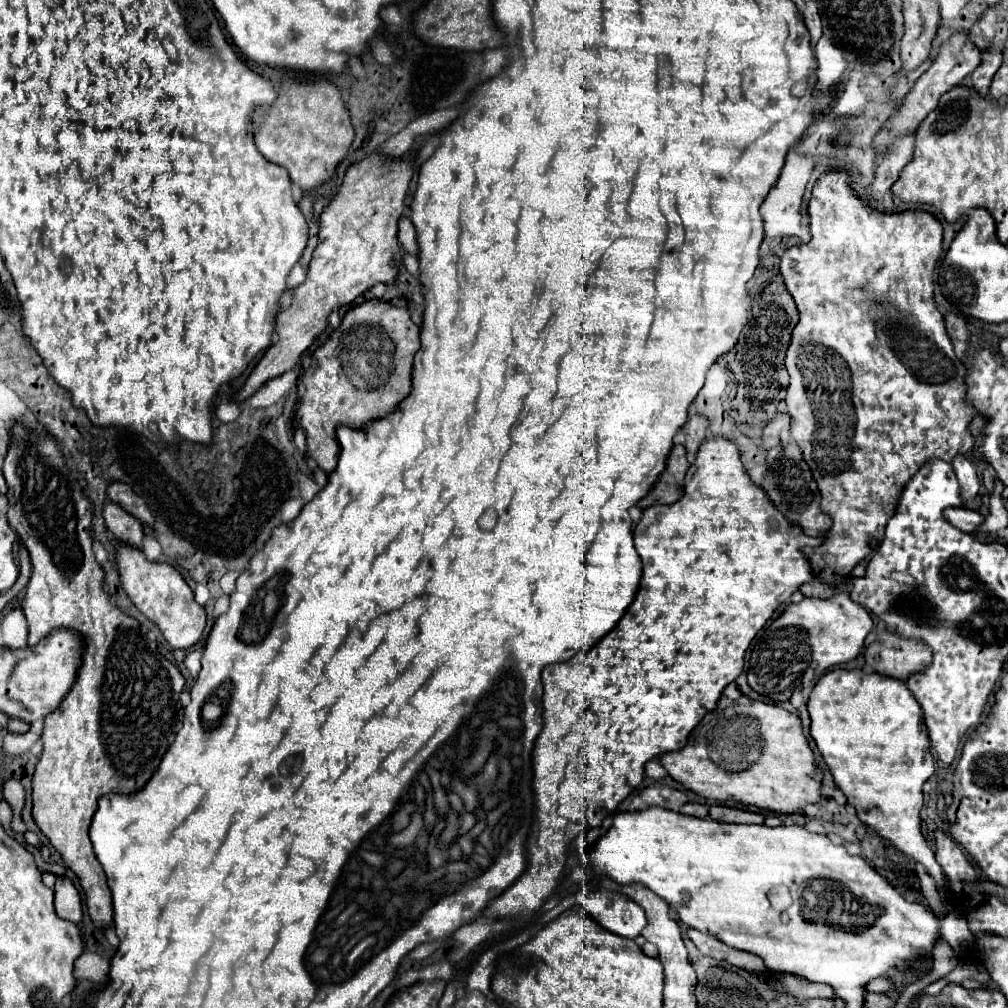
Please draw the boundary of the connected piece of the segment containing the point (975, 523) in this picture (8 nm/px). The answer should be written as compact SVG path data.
M946 508L944 518L962 532L976 532L976 528L984 522L984 516L970 508Z

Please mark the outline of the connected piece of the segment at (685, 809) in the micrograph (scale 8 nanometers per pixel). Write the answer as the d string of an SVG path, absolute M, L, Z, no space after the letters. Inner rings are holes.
M686 802L682 808L680 808L682 814L688 814L688 816L696 816L696 818L706 818L708 816L708 806L704 804L698 804L698 802Z

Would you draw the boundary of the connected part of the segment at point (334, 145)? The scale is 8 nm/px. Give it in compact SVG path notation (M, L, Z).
M284 80L276 102L272 106L256 108L252 114L252 124L260 154L266 160L286 168L290 180L304 192L316 190L334 176L354 138L350 112L342 100L342 94L334 84L326 80Z

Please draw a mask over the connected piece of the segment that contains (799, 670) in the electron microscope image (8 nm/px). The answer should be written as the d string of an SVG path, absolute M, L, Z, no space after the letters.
M836 594L826 600L804 598L798 604L790 604L752 642L748 684L774 702L790 700L794 690L814 686L832 666L854 660L862 652L872 624L868 610L852 602L848 594Z

